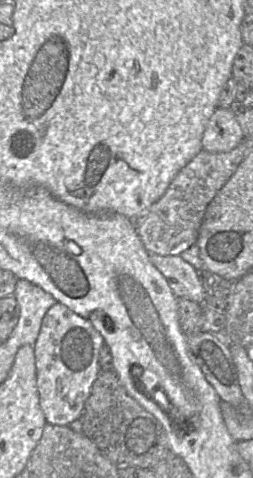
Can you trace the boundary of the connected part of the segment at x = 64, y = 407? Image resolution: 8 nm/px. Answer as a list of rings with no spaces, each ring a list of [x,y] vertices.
[[[55,302],[47,311],[33,345],[39,403],[47,423],[59,426],[76,425],[92,384],[101,371],[99,354],[103,346],[104,340],[90,320],[59,302]]]

